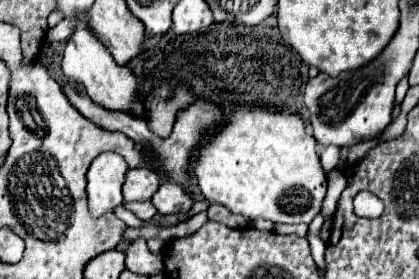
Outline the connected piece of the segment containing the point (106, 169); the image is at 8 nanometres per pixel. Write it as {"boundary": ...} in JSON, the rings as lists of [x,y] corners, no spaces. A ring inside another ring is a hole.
{"boundary":[[[101,153],[87,171],[89,211],[97,219],[123,203],[123,179],[129,165],[119,153]]]}

